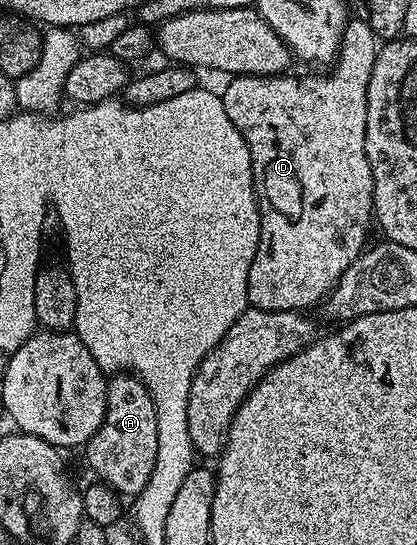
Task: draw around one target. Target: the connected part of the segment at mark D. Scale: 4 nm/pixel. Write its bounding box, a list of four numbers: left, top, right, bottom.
[220,18,379,312]

